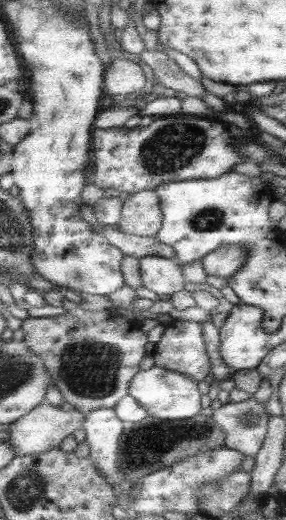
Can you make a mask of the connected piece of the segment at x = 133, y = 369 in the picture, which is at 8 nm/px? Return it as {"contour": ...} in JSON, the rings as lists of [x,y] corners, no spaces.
{"contour":[[[63,299],[62,307],[67,310],[65,315],[59,315],[58,317],[29,316],[22,321],[22,328],[25,335],[23,341],[26,344],[26,347],[42,360],[45,370],[50,374],[52,384],[57,386],[61,396],[63,397],[63,401],[72,405],[75,410],[86,413],[99,408],[114,408],[115,404],[117,404],[123,396],[127,396],[131,379],[140,371],[139,364],[141,364],[142,358],[145,358],[146,355],[145,345],[147,344],[148,339],[146,334],[141,331],[141,323],[139,321],[129,321],[125,319],[125,317],[121,316],[119,308],[117,307],[112,307],[111,309],[103,311],[86,311],[85,309],[82,309],[79,304],[74,303],[73,301],[69,302],[69,299]]]}

